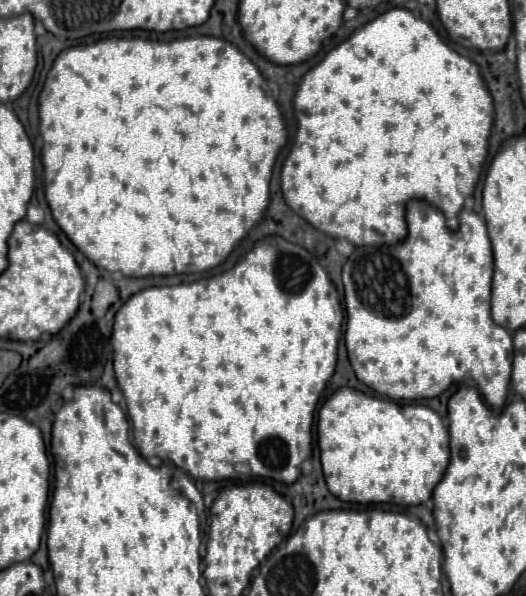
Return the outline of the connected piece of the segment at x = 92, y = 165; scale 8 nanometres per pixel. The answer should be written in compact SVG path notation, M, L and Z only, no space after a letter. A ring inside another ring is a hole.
M110 36L100 39L99 42L91 46L77 46L69 48L67 52L61 52L53 64L53 68L47 74L45 88L39 96L39 118L43 118L43 168L45 168L45 198L49 202L49 208L55 222L59 228L69 236L69 240L99 268L109 270L109 272L121 272L123 276L133 276L133 278L145 278L145 276L171 276L171 274L197 274L197 272L207 272L227 260L227 256L237 248L237 244L249 234L249 230L261 220L269 206L269 180L271 180L271 170L277 160L279 150L287 144L287 130L285 122L281 116L281 110L277 106L277 100L273 98L271 90L267 88L267 80L261 76L257 66L231 42L221 40L221 38L211 38L211 36L199 36L199 38L178 38L170 42L160 40L142 39L139 37L115 37Z

